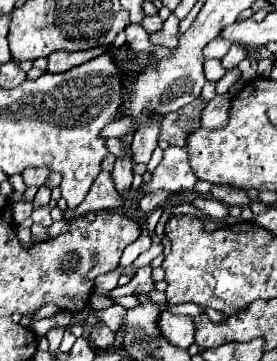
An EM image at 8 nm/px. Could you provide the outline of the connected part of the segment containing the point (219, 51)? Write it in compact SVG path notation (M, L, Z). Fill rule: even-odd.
M216 38L203 48L203 56L205 59L222 59L234 44L236 43Z

